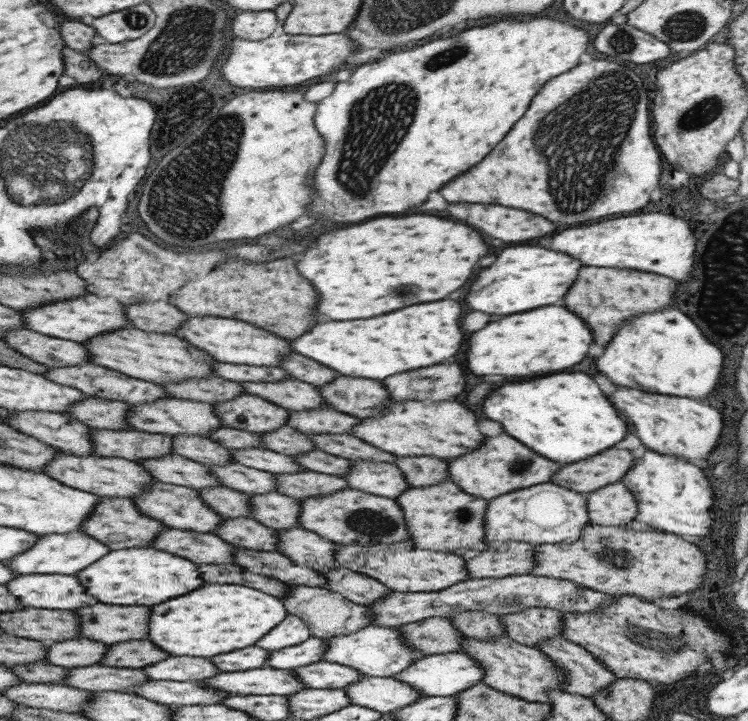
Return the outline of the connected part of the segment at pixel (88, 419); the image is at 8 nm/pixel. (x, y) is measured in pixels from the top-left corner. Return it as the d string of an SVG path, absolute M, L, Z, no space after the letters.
M88 396L66 408L68 416L83 421L91 428L121 430L129 428L125 421L130 406L127 403Z

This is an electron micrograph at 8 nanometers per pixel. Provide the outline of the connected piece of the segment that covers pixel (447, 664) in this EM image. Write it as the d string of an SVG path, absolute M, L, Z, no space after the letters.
M461 651L459 652L448 652L445 654L431 654L431 655L423 655L421 658L417 659L413 664L410 664L407 668L405 668L405 670L402 670L400 673L394 674L394 676L389 676L389 677L393 677L394 679L400 680L401 682L404 682L406 685L409 685L412 689L415 689L418 693L421 693L423 697L436 697L436 696L451 696L452 694L457 694L458 692L461 692L462 690L467 690L467 688L469 688L470 686L473 686L474 684L477 684L478 682L482 682L482 678L483 678L483 672L482 672L482 668L478 665L477 661L474 661L468 654L462 653Z

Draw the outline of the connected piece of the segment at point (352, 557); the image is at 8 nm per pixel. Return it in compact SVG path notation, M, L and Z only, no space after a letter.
M411 539L393 544L351 545L334 543L334 559L339 566L375 579L395 592L435 592L469 578L465 563L454 552L419 550L414 547Z

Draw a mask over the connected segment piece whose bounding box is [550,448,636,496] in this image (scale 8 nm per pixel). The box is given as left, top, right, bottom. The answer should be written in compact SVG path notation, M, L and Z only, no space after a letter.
M609 448L603 454L559 468L550 482L587 496L607 484L620 482L630 466L634 465L635 459L627 450Z

